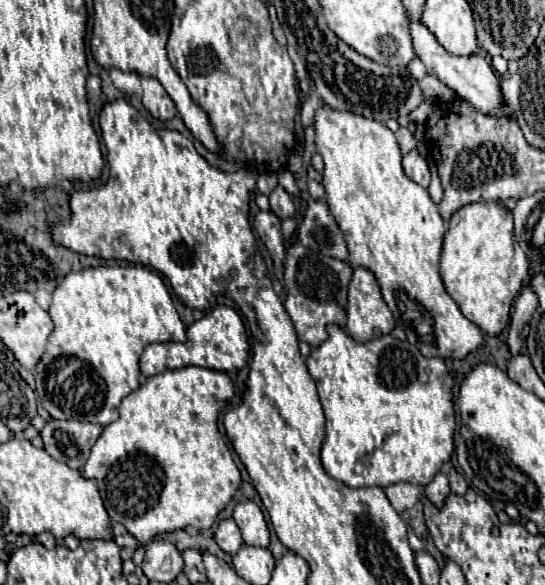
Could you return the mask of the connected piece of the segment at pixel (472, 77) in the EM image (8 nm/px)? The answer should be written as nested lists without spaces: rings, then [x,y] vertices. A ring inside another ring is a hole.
[[[410,19],[410,37],[412,37],[414,53],[422,59],[422,63],[428,69],[428,73],[432,73],[444,85],[448,85],[458,97],[462,97],[464,101],[472,103],[482,113],[514,117],[510,105],[508,103],[500,103],[500,93],[502,93],[502,89],[500,89],[500,77],[494,73],[494,69],[490,67],[490,63],[486,61],[486,57],[476,55],[476,53],[460,57],[460,55],[454,55],[454,53],[446,51],[436,41],[436,37],[428,31],[428,27],[422,21],[418,21],[418,19]]]

